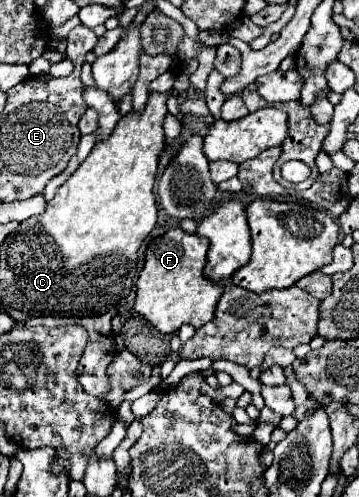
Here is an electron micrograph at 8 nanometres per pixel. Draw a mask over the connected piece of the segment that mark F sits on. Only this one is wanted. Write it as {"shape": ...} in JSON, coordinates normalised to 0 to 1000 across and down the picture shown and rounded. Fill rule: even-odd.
{"shape":[[[504,457],[471,461],[454,477],[415,489],[404,537],[382,561],[376,622],[448,670],[493,670],[515,650],[554,662],[599,638],[599,618],[621,594],[621,573],[588,569],[588,561],[565,553],[577,501],[577,481],[543,469],[515,469]]]}

